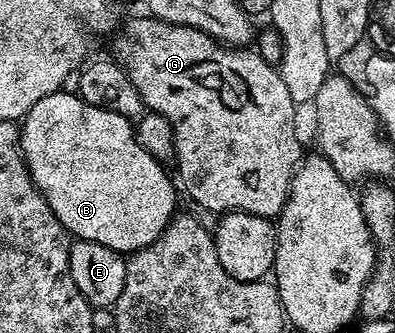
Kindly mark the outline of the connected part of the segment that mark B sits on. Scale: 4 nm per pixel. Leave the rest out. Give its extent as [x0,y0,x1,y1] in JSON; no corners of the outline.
[19,89,177,253]

